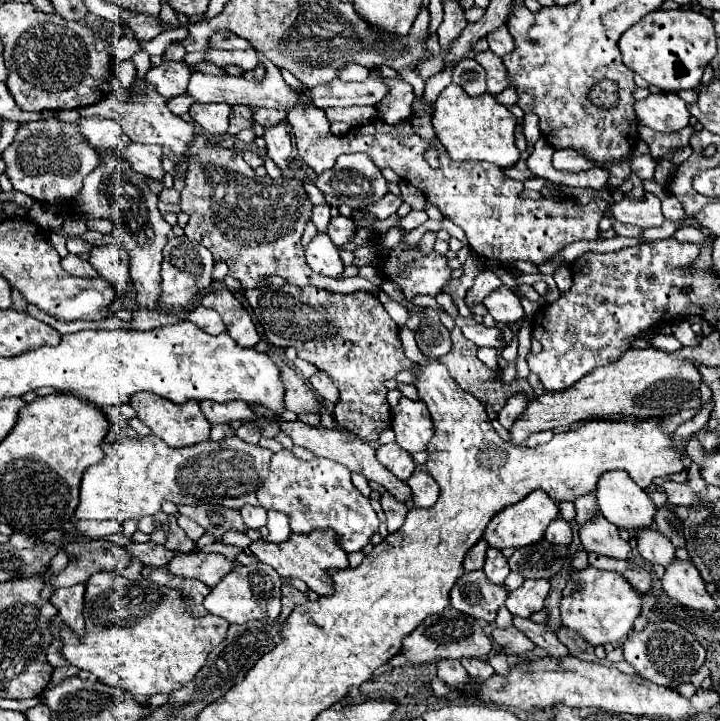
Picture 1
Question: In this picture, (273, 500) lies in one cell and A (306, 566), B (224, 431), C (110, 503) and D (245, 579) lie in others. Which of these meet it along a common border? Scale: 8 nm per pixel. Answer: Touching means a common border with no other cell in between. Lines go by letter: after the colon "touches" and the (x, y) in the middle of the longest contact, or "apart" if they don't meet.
A: touches (323, 528)
B: apart
C: touches (264, 480)
D: apart

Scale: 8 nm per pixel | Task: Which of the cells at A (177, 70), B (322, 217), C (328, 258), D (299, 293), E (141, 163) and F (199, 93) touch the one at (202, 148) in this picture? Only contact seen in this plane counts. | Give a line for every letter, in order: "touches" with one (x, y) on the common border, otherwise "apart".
A: apart
B: touches (311, 211)
C: touches (314, 270)
D: touches (332, 291)
E: apart
F: apart

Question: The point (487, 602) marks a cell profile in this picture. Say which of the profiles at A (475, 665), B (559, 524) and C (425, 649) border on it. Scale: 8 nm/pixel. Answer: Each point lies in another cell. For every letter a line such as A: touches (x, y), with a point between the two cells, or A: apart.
A: apart
B: apart
C: touches (466, 613)

